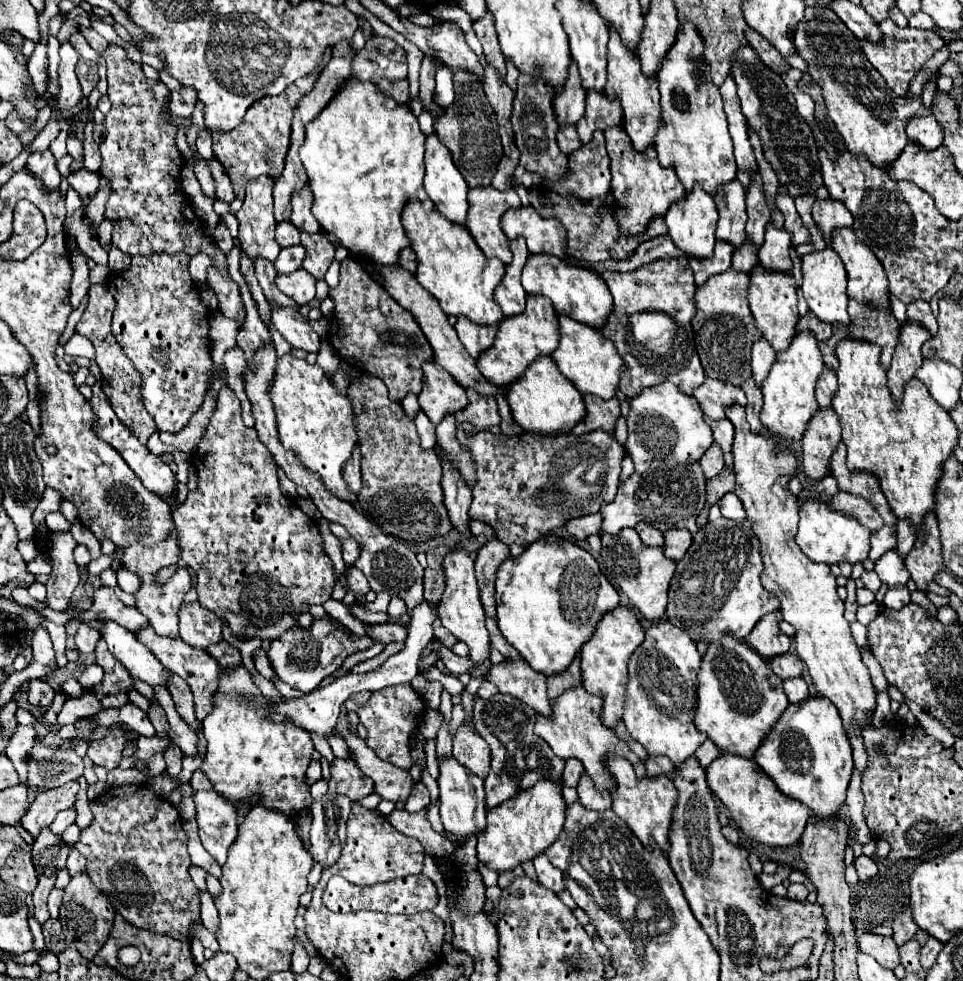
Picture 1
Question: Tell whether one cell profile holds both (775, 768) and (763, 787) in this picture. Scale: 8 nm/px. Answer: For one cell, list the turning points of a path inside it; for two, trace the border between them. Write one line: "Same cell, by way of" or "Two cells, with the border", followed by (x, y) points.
Two cells, with the border (754, 759), (759, 764), (759, 767), (769, 775), (783, 795), (792, 797), (806, 805), (809, 808), (810, 814)

